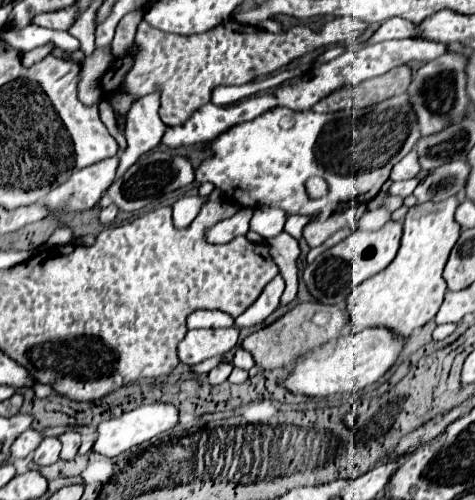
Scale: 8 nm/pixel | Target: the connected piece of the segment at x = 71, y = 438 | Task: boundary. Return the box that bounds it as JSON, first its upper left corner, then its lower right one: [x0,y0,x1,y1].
[59,432,81,460]

